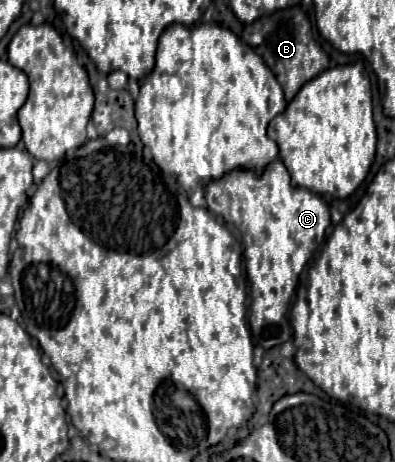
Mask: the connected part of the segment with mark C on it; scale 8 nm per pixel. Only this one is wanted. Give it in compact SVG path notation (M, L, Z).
M281 160L271 162L267 170L261 174L255 174L251 170L233 170L231 174L225 174L221 180L211 182L205 188L205 198L207 198L207 210L237 227L245 244L245 268L251 280L251 298L253 298L251 316L249 316L253 344L261 346L263 350L271 350L279 344L285 344L287 340L293 338L293 328L287 314L297 280L305 270L305 266L309 264L309 260L319 250L319 246L325 242L327 232L331 228L331 214L327 204L307 188L293 188L291 176Z

